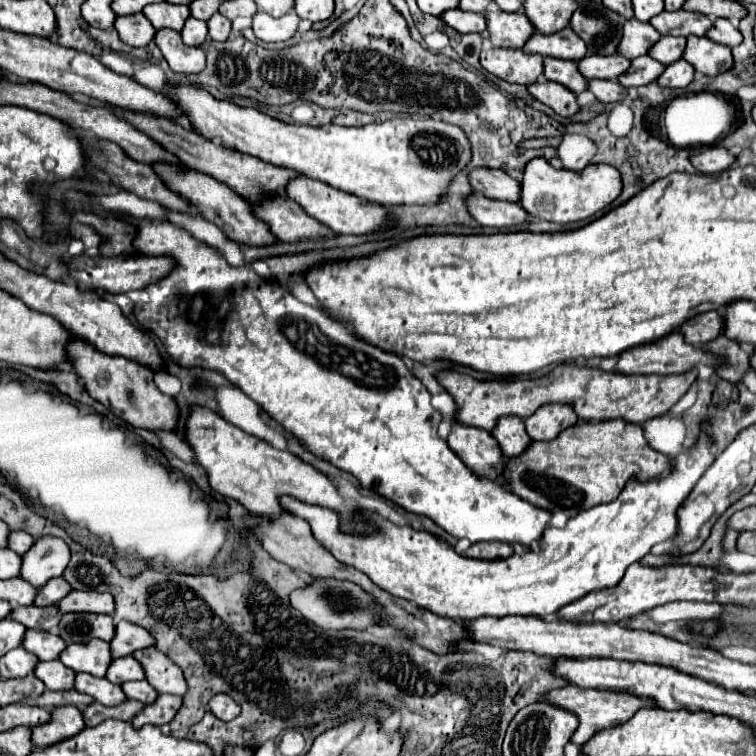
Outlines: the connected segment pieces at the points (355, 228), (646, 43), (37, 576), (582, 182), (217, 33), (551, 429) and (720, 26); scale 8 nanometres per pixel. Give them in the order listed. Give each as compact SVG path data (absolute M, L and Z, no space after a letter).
M307 176L291 178L285 188L287 188L285 194L291 200L295 200L311 218L329 226L337 234L369 234L369 232L379 230L389 220L385 206L371 204L371 202L367 202L355 194L345 194L343 190L337 190L337 188L327 186L323 182L311 180Z
M629 18L623 24L621 40L617 46L617 54L625 58L637 58L639 54L647 54L649 46L659 40L659 32L651 28L647 22L639 22L637 18Z
M41 536L21 556L21 578L31 586L43 586L47 578L61 576L69 558L69 546L57 536Z
M533 158L525 166L519 204L533 218L557 224L569 224L591 218L595 212L609 206L619 196L619 190L621 190L621 176L613 166L587 164L583 170L565 170L565 168L553 168L545 158Z
M213 14L209 20L207 20L207 28L209 28L209 38L211 40L227 40L229 36L229 30L231 30L231 22L227 18L223 18L221 14Z
M545 404L545 406L537 408L535 414L531 414L525 420L525 426L527 426L527 434L531 438L545 440L545 438L555 438L555 434L559 434L559 430L573 426L577 420L579 418L577 418L573 406Z
M715 18L711 30L707 30L705 34L709 40L717 42L717 44L723 44L723 46L739 46L743 42L743 36L741 32L729 22L729 20L723 20L723 18Z

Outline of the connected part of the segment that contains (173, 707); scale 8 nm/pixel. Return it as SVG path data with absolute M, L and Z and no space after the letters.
M159 694L159 698L153 704L147 704L133 720L131 724L135 728L145 726L145 724L155 724L155 726L163 726L167 724L179 710L181 706L181 696L173 696L173 694Z

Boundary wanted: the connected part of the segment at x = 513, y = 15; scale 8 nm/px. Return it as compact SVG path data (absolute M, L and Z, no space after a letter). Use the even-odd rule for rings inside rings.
M485 12L485 20L489 38L499 48L521 48L535 32L527 16L519 12Z

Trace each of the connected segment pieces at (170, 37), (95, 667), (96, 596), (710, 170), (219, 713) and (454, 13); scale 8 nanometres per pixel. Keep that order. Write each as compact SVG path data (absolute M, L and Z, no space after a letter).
M171 28L157 30L153 40L173 72L197 74L199 70L203 70L203 62L205 62L203 50L183 46L177 30L171 30Z
M95 638L85 644L69 644L59 656L59 660L75 672L89 672L97 678L103 678L107 666L111 664L109 644Z
M71 590L59 604L61 612L99 612L111 614L113 598L111 594L101 594L95 590Z
M711 146L711 148L691 156L691 162L701 174L719 174L735 162L735 156L723 146Z
M215 694L213 698L211 698L211 702L209 702L209 708L211 708L211 712L217 716L217 718L221 718L221 720L233 720L235 716L239 716L239 712L241 712L241 708L239 708L239 704L231 698L231 696L227 696L227 694Z
M459 8L453 10L445 10L439 16L447 26L451 26L457 32L469 34L469 32L483 32L485 30L485 22L483 22L483 14L475 14L475 12L465 12Z

